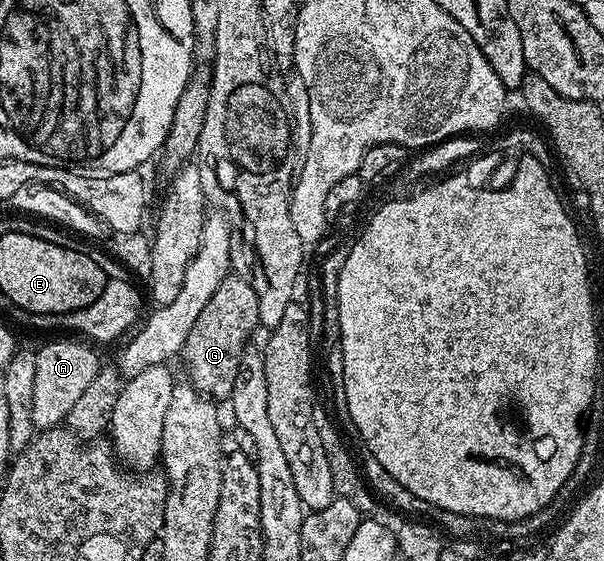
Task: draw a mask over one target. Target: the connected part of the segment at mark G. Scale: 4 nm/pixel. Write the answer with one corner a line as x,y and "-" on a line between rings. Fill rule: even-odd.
237,273
227,275
224,281
212,293
208,305
196,317
192,329
188,332
188,341
182,346
181,358
186,358
188,381
202,395
208,395
215,401
229,400
232,385
236,381
236,369
240,369
240,357
247,350
250,334
258,322
258,298
254,292
255,284
241,279

